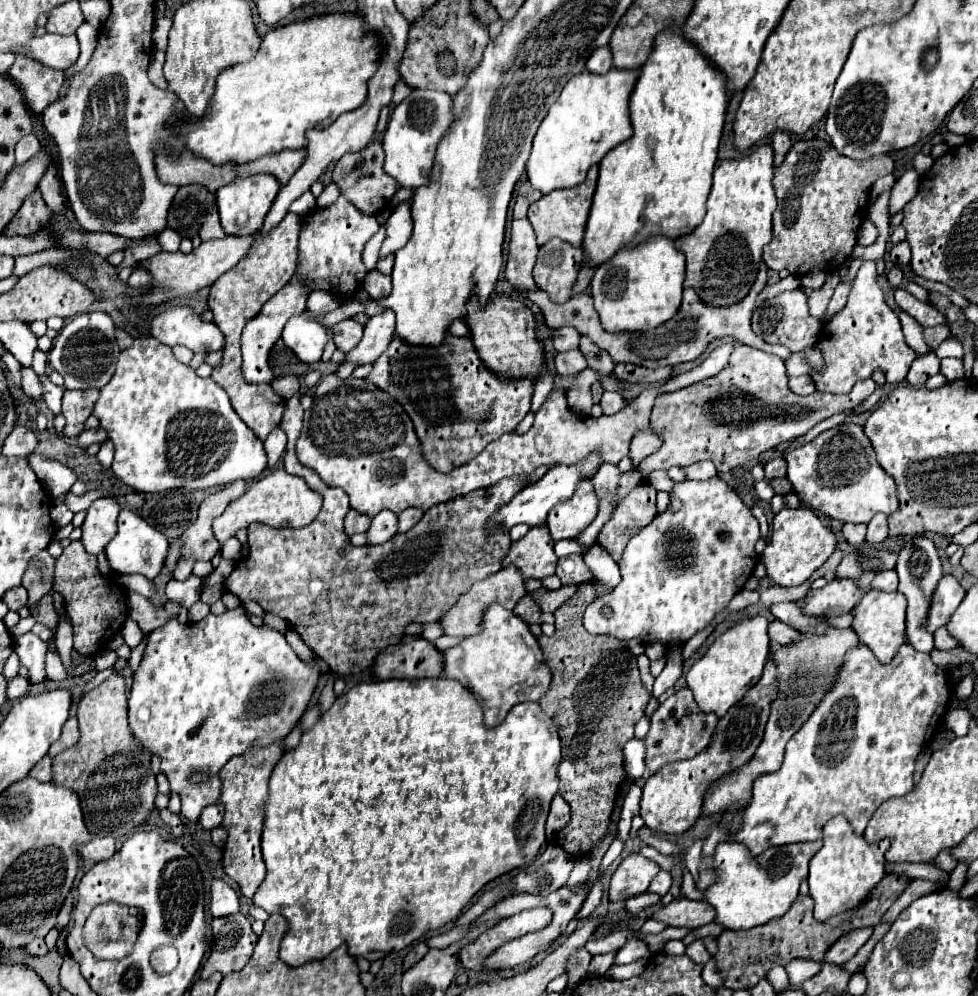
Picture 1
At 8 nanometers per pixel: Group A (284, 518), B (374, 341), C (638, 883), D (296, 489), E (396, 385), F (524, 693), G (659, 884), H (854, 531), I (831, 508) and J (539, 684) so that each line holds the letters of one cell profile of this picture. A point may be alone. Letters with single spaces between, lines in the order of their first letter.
A D
B
C
E
F J
G
H
I

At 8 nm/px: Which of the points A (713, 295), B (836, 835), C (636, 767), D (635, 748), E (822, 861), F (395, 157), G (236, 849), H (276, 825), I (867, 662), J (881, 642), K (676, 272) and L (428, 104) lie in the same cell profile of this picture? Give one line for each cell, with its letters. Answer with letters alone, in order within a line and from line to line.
A
B E
C D
F L
G
H
I
J
K

